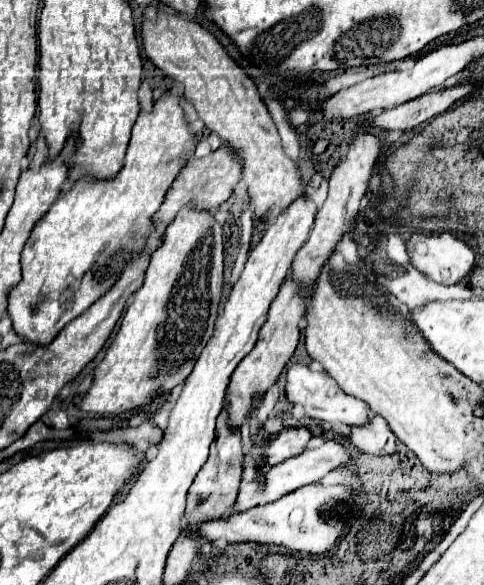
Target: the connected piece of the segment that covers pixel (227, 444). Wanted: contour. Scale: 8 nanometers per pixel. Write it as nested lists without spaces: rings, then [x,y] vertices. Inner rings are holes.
[[[226,402],[220,412],[220,418],[218,418],[218,430],[216,430],[216,438],[210,446],[210,456],[208,456],[206,464],[202,466],[202,470],[198,472],[194,484],[190,486],[190,494],[188,494],[186,522],[194,530],[192,536],[194,536],[198,550],[202,550],[202,546],[210,546],[210,542],[200,538],[200,534],[196,532],[196,526],[200,526],[200,522],[204,522],[204,520],[228,518],[228,514],[232,514],[232,506],[236,502],[236,490],[240,488],[240,480],[242,480],[242,460],[244,460],[242,434],[240,434],[240,428],[234,428],[228,424],[228,408],[230,406]]]

